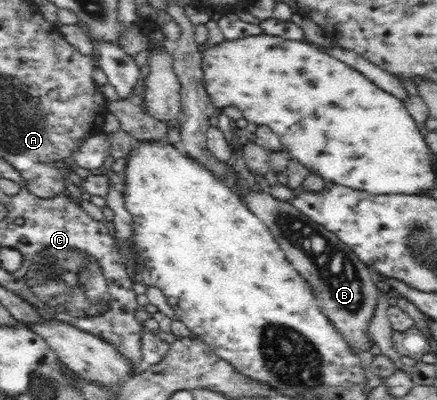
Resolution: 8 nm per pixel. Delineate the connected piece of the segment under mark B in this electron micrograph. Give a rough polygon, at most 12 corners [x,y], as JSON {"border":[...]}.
{"border":[[243,190],[355,355],[383,288],[333,232]]}

